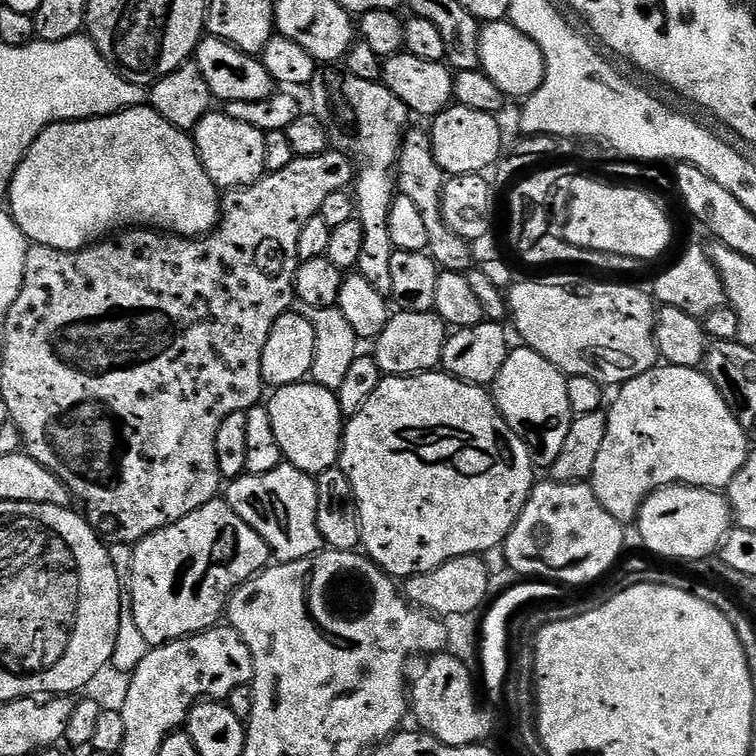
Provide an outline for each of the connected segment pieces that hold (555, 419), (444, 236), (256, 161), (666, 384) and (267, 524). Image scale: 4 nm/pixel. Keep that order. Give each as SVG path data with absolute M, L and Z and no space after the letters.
M523 346L513 347L509 351L502 370L498 370L495 384L491 385L490 392L496 408L510 430L522 438L537 469L551 469L554 458L558 458L566 443L566 434L570 434L574 417L570 410L570 398L566 394L567 385L568 377L564 373L546 362L542 354Z
M412 130L405 135L404 143L400 146L400 159L396 162L394 175L399 195L411 198L414 201L414 206L418 206L418 211L422 214L424 225L426 225L426 234L430 238L428 255L445 272L467 273L473 267L473 245L469 241L463 240L458 234L454 234L454 230L450 230L450 226L446 226L442 214L442 190L446 174L434 158L432 137L427 131L415 132Z
M222 110L208 112L206 118L198 122L194 143L210 182L214 182L217 189L249 188L266 174L266 134L254 126L246 126L246 122L238 122L238 118L230 118Z
M661 363L659 366L646 370L646 374L638 374L638 378L628 380L619 385L616 401L612 408L607 409L608 421L606 422L606 438L602 441L602 450L598 450L598 459L594 462L592 479L590 481L594 494L602 506L606 506L606 514L610 514L619 524L628 526L632 520L635 521L640 515L640 508L646 502L650 494L654 494L659 488L670 488L677 484L687 484L694 488L711 488L713 490L727 489L728 483L742 470L750 451L750 441L736 415L730 410L726 398L718 394L718 386L710 382L707 372L700 368L687 368L686 366L674 366L673 364Z
M282 463L270 474L258 474L257 476L243 475L229 480L226 484L226 499L228 505L257 532L268 544L269 553L277 561L301 560L307 556L314 556L325 547L324 539L318 530L318 490L315 479L309 473L298 470L290 463Z

